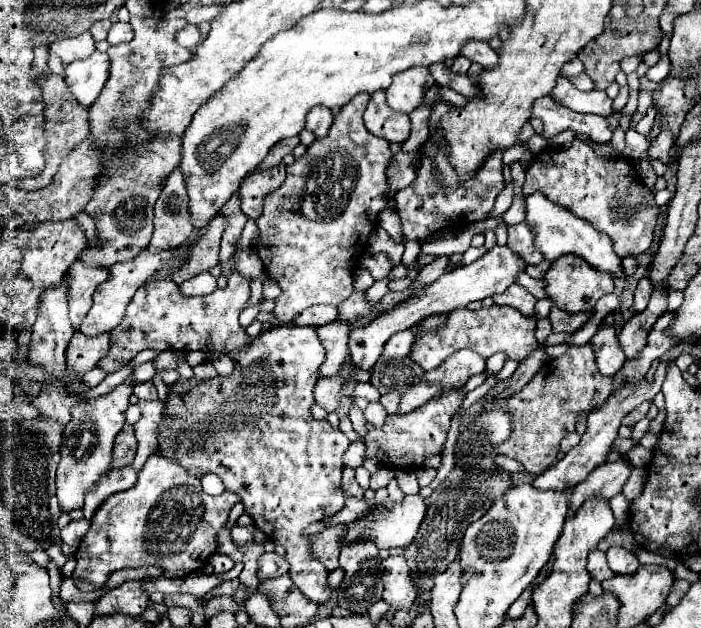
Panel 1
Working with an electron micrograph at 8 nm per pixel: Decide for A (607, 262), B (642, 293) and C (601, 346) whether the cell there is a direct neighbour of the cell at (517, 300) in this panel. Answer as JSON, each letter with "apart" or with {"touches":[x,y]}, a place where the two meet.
{"A":"apart","B":"apart","C":"apart"}

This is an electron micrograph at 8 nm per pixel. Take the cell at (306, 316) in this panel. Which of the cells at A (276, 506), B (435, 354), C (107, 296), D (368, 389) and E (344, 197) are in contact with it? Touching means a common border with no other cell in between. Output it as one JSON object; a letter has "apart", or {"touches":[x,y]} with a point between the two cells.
{"A":{"touches":[304,326]},"B":"apart","C":"apart","D":"apart","E":{"touches":[310,306]}}

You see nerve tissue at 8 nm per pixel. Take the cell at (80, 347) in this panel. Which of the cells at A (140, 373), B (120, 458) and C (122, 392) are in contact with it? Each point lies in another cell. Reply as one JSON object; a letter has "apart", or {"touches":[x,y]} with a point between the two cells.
{"A":"apart","B":"apart","C":"apart"}

